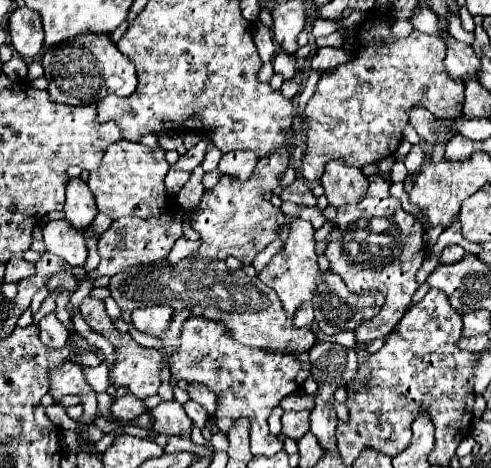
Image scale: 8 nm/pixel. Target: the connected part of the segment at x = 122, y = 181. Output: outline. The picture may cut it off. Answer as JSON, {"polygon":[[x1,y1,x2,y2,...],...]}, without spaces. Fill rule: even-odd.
{"polygon":[[118,139,104,153,102,165,90,173,88,187,96,197,98,211,110,215,112,219,134,215,134,217,152,217,164,213,164,205,170,203,170,197,164,193,164,177,170,165,164,159,164,149,148,149,142,143,128,143]]}

